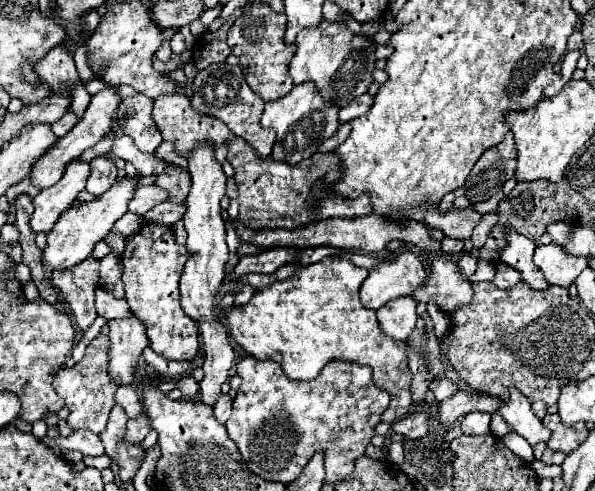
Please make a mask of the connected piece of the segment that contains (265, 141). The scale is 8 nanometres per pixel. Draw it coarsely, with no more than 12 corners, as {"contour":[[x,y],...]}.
{"contour":[[239,66],[197,72],[191,106],[219,118],[261,158],[275,132]]}

